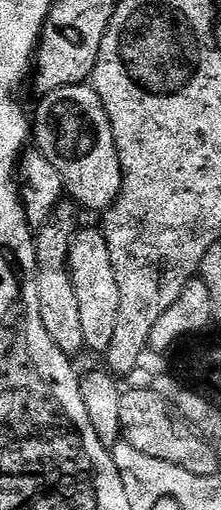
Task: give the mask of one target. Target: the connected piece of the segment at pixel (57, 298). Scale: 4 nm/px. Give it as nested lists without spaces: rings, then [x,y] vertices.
[[[71,201],[57,203],[54,213],[35,232],[36,241],[36,284],[38,285],[38,305],[42,325],[46,325],[46,333],[70,357],[76,357],[79,351],[85,350],[82,337],[82,312],[78,310],[78,293],[74,289],[72,274],[68,268],[70,245],[81,226],[76,216],[77,204]]]

